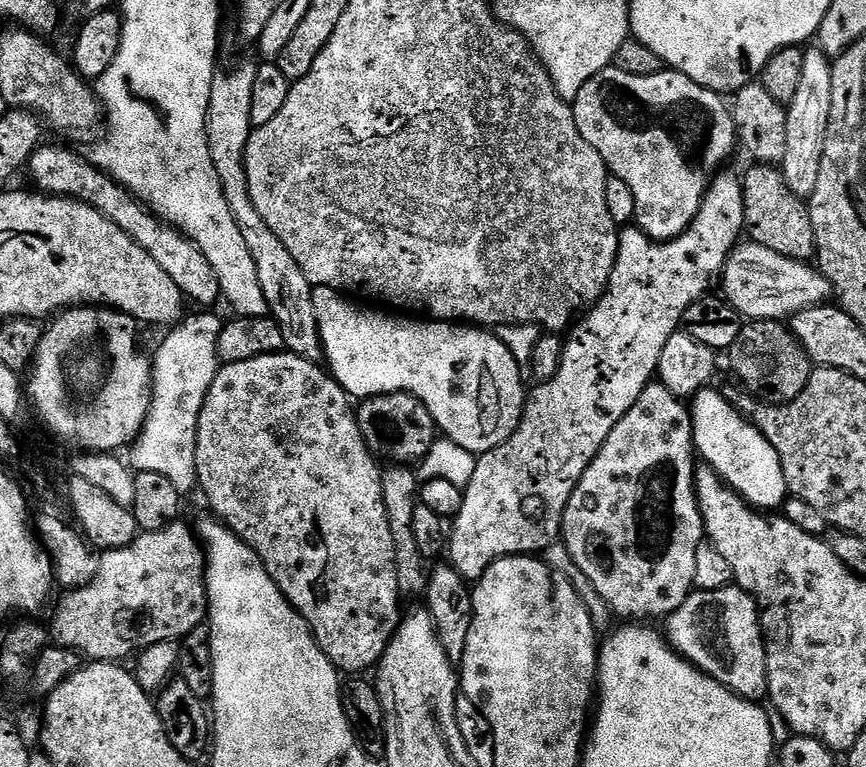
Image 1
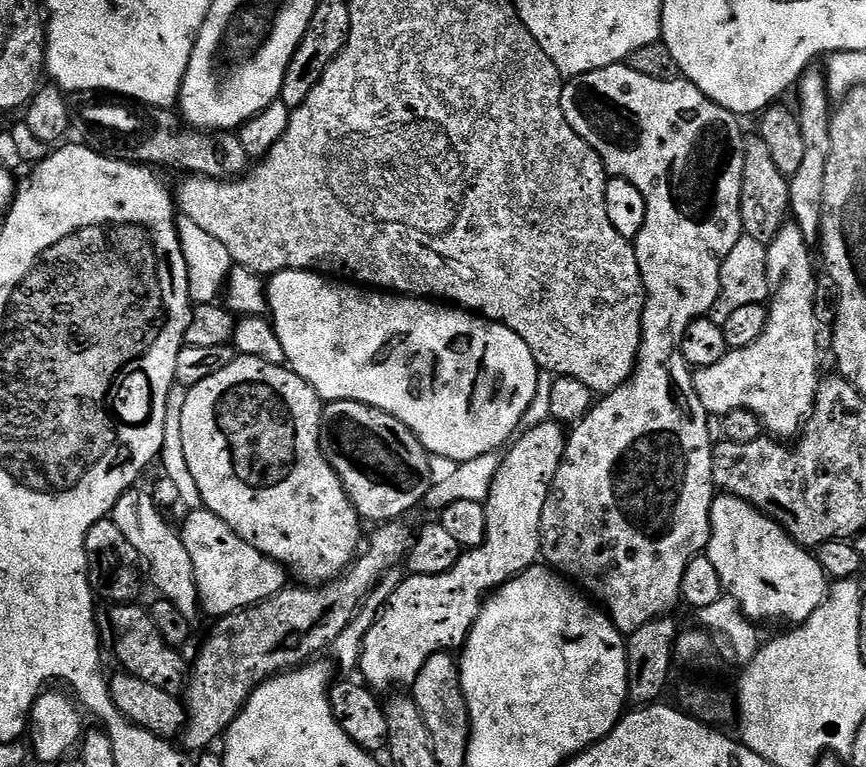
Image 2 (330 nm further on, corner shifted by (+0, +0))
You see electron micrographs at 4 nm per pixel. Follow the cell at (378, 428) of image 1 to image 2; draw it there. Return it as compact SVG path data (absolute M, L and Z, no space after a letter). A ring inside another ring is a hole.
M334 400L324 404L324 417L320 420L320 448L338 474L350 502L356 507L356 513L365 521L399 521L411 508L420 508L425 503L425 496L434 483L432 456L418 437L398 422L398 418L357 400Z

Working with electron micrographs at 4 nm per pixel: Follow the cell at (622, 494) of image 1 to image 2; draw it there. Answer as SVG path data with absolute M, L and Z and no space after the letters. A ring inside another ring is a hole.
M624 62L571 77L562 90L562 114L566 114L566 122L570 122L572 129L602 158L604 171L609 177L638 186L638 190L642 190L642 198L646 198L646 222L634 241L645 297L640 353L636 359L636 368L632 371L632 377L622 387L615 388L603 398L597 399L592 405L591 412L571 429L564 457L558 466L558 474L554 474L554 482L550 486L550 494L542 510L540 551L543 563L547 567L563 574L569 581L579 585L589 597L606 606L606 611L615 622L617 630L621 634L630 634L634 630L639 630L641 626L646 626L646 622L654 622L660 616L669 615L673 611L671 608L676 603L678 605L681 603L682 574L686 574L686 566L690 566L690 562L707 549L708 539L712 533L710 510L714 499L712 482L714 435L712 436L711 430L708 429L710 414L702 406L696 393L693 369L684 361L682 338L690 322L709 315L719 296L719 275L722 272L723 260L730 254L730 250L734 249L734 244L738 242L744 230L740 217L740 199L746 132L740 129L741 121L733 112L706 98L706 94L702 94L702 90L695 88L688 80L681 78L674 82L658 82L654 78L638 74Z

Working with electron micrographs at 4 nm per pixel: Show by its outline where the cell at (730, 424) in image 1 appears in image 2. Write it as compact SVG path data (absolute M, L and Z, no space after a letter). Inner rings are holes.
M717 495L712 501L710 526L712 533L708 539L706 555L710 558L710 562L714 562L718 578L722 578L725 593L738 598L742 610L753 622L785 620L788 626L802 625L828 597L830 577L824 573L815 555L809 549L797 544L795 538L777 520L770 519L750 502L737 496Z

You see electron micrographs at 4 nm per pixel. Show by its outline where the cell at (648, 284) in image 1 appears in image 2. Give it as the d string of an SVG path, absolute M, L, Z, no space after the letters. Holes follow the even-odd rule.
M551 418L511 441L484 504L486 538L482 546L467 549L446 574L409 575L402 580L365 638L358 669L363 683L380 694L395 684L412 685L426 666L426 658L436 652L463 649L485 597L541 559L542 510L567 445L565 429Z

